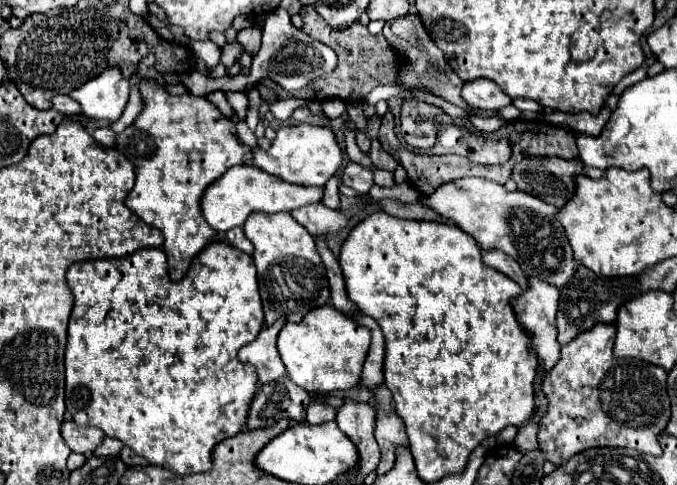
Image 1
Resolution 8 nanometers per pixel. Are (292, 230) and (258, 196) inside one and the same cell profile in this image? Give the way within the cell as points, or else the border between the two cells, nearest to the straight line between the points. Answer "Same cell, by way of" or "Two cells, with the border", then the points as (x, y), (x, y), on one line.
Two cells, with the border (242, 227), (245, 220), (255, 212), (266, 212), (267, 214), (291, 213)

